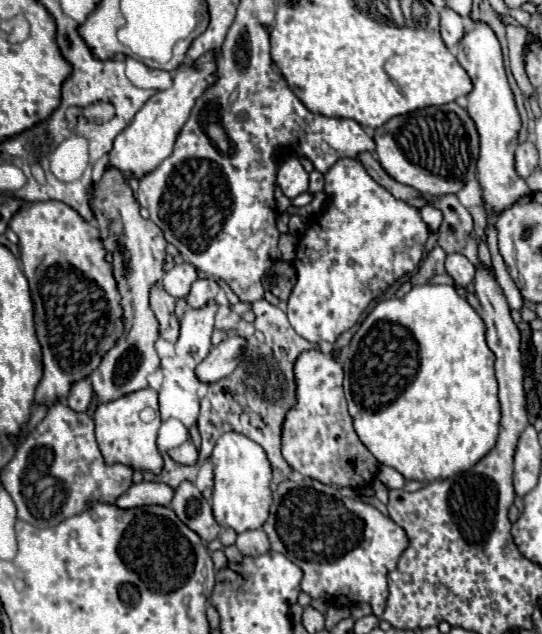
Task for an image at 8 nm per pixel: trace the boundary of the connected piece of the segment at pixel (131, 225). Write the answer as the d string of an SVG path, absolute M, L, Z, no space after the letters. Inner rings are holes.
M108 168L100 184L96 184L92 194L92 212L98 220L98 228L108 252L112 252L114 278L120 288L126 332L118 344L102 358L98 370L90 374L92 390L100 404L108 400L118 400L130 392L148 388L148 376L160 370L160 358L156 354L154 342L158 340L156 316L150 308L150 288L162 280L166 240L160 228L152 220L144 220L138 212L138 204L130 186L124 182L122 174L114 168Z

